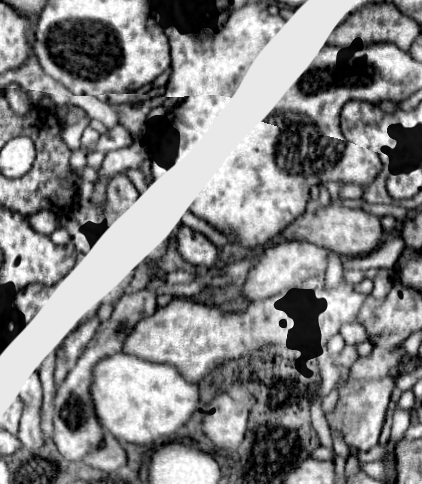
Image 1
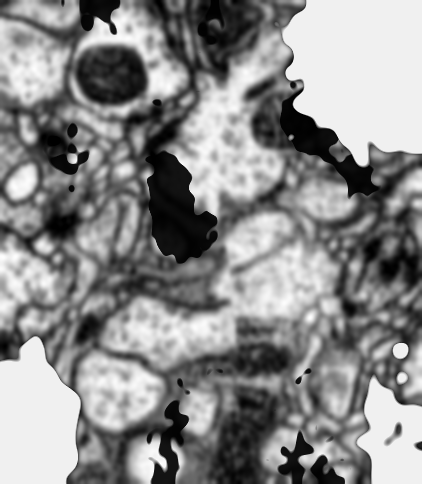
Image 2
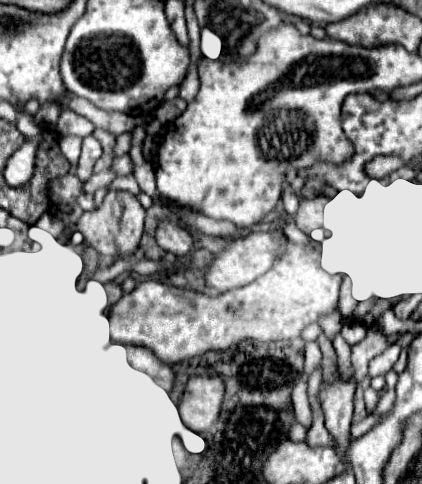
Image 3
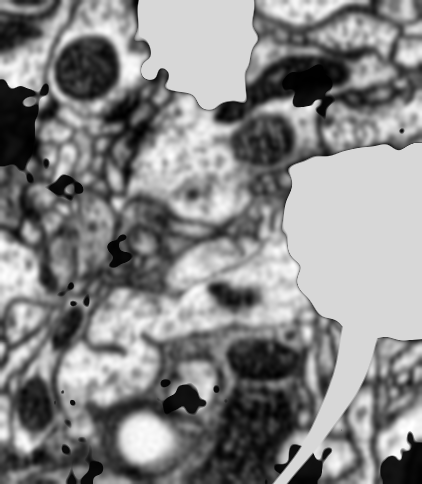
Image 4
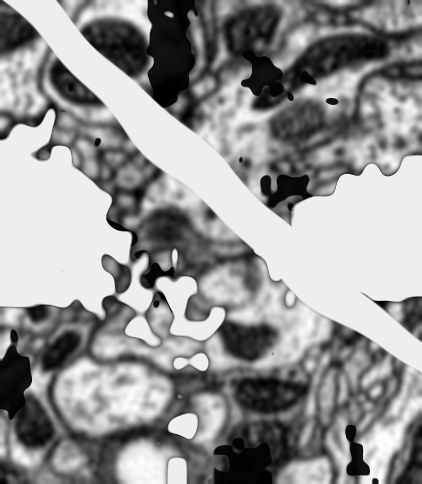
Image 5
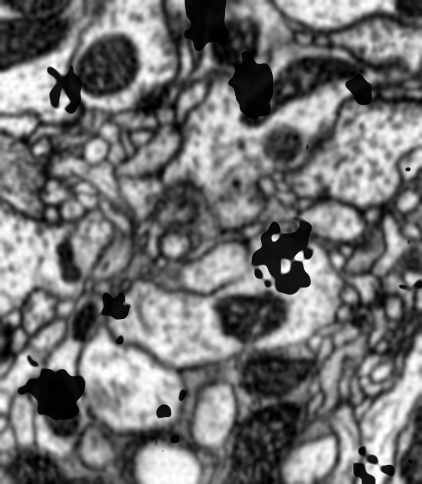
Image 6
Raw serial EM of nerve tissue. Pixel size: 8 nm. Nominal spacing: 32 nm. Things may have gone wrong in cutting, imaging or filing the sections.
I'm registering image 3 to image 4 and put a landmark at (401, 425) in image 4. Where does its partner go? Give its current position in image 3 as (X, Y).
(379, 430)

